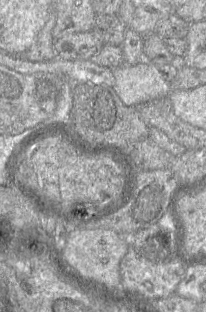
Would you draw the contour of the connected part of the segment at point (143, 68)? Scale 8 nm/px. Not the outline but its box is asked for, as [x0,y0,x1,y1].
[113,60,171,106]

